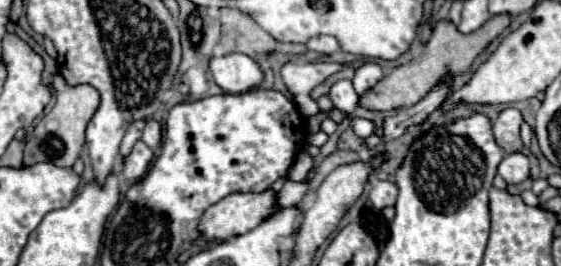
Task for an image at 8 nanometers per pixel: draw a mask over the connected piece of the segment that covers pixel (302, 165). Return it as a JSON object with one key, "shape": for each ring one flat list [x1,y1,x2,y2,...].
{"shape":[[300,152,294,166,288,172,288,178,290,180,304,180,306,174,310,172,310,168,312,168,312,158,306,152]]}

